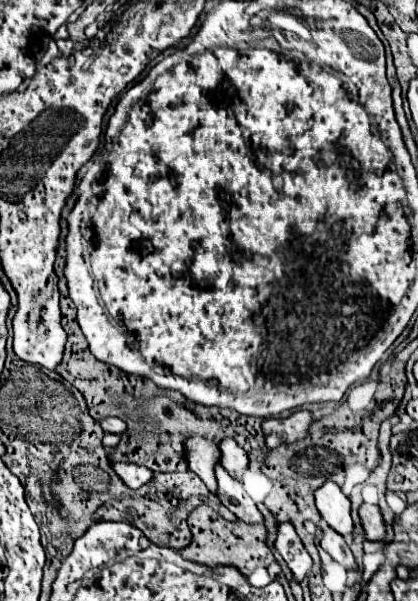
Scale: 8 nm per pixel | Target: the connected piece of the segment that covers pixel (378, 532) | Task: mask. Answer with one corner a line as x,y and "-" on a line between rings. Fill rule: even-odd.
362,503
358,509
358,515
360,515
360,525
364,529
364,537
368,541
382,541
386,533
384,533
384,521
378,505

